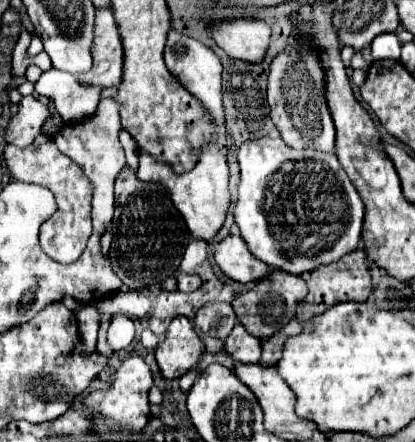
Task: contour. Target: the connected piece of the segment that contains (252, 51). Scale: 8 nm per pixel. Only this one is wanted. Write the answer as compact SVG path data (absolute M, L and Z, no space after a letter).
M238 19L234 23L222 23L212 31L214 41L230 55L242 61L260 61L268 49L270 41L270 27L264 21L248 21L248 19Z

